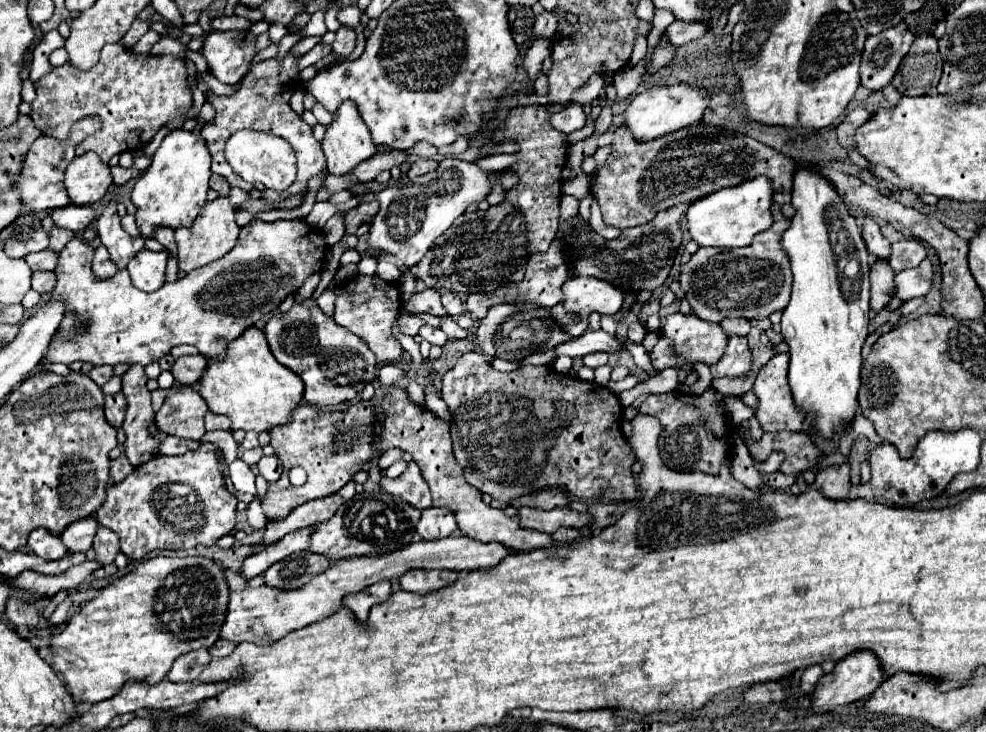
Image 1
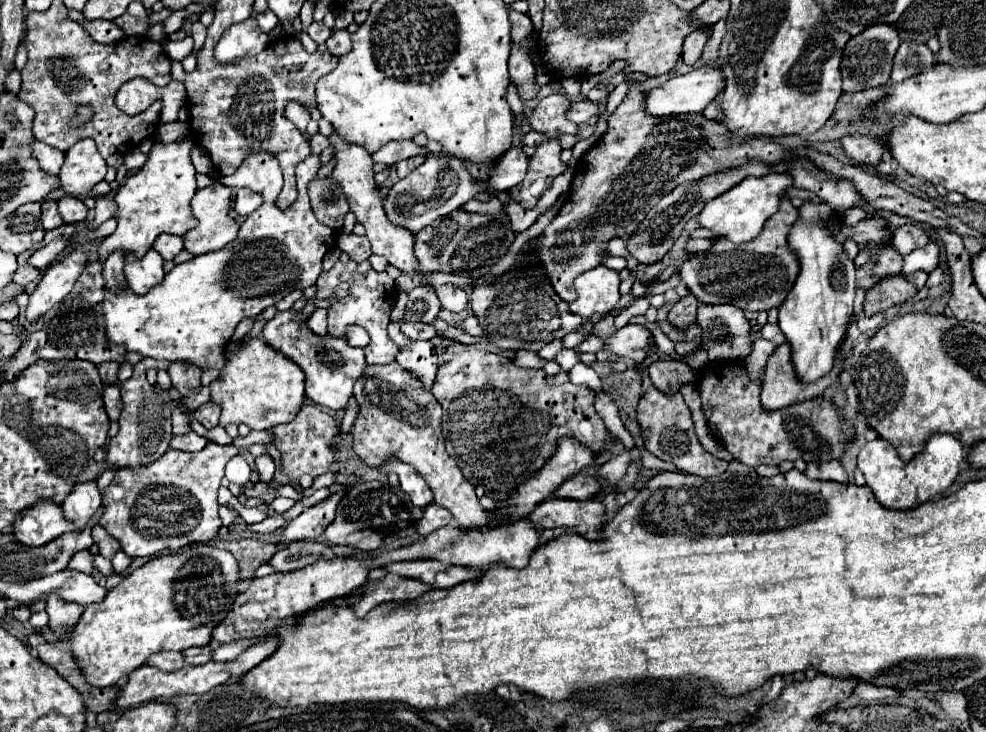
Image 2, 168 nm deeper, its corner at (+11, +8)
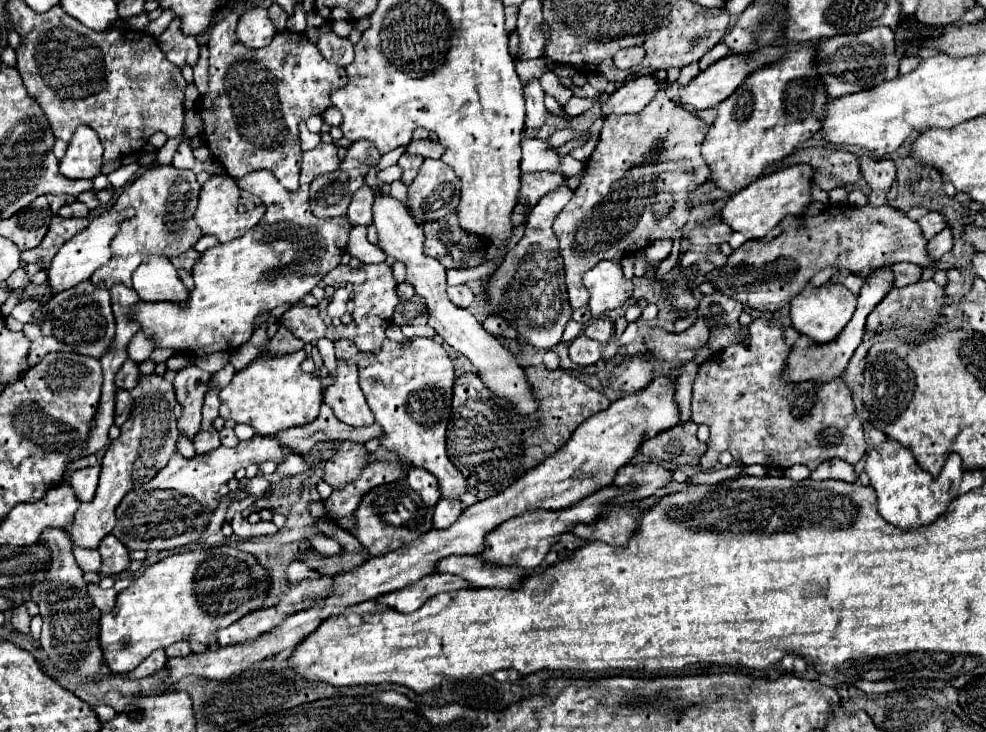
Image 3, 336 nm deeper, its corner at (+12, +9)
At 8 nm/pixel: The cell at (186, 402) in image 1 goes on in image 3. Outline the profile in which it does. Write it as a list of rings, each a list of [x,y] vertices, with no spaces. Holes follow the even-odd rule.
[[[184,434],[178,436],[178,444],[176,444],[176,450],[184,456],[184,458],[192,458],[196,452],[194,452],[194,446],[192,446],[192,440],[184,438]]]

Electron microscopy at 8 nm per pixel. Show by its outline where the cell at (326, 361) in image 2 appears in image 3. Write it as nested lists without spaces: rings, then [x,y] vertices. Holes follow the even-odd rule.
[[[336,360],[336,378],[324,386],[324,404],[328,404],[336,418],[350,426],[370,426],[374,416],[358,386],[358,370],[354,362]]]

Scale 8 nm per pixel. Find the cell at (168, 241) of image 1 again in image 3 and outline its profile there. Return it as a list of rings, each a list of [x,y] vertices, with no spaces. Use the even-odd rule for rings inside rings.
[[[192,248],[192,250],[186,250],[184,254],[176,256],[176,258],[170,258],[170,262],[172,262],[176,268],[186,268],[186,270],[190,270],[192,264],[194,264],[194,260],[196,260],[198,256],[200,256],[200,254]]]

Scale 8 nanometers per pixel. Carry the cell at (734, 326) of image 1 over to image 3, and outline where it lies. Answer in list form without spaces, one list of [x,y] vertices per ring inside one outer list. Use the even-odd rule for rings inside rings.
[[[720,292],[704,296],[698,314],[704,318],[706,326],[710,328],[708,348],[712,352],[726,350],[732,344],[744,344],[750,334],[744,326],[740,326],[738,318],[744,312],[744,306],[732,298],[726,298]]]

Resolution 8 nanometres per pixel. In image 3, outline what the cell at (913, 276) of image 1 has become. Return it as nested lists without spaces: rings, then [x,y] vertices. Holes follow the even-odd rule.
[[[944,228],[928,242],[928,256],[934,258],[934,262],[938,262],[946,252],[950,252],[950,248],[952,248],[952,232]]]

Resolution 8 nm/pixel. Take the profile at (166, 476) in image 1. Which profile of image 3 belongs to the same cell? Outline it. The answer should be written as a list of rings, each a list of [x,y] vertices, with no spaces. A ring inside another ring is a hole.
[[[252,436],[250,440],[240,442],[236,448],[218,446],[216,450],[196,458],[184,458],[180,452],[176,452],[164,470],[160,470],[148,484],[138,490],[130,490],[124,496],[116,508],[116,526],[112,534],[128,550],[174,550],[194,544],[204,534],[214,510],[220,504],[222,496],[218,494],[218,488],[232,480],[238,468],[262,464],[266,460],[280,462],[290,452],[292,450],[280,446],[272,436]]]

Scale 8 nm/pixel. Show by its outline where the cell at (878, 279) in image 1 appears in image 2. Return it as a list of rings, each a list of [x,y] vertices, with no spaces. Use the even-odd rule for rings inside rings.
[[[887,277],[865,293],[863,311],[867,317],[871,317],[875,313],[887,311],[893,305],[905,303],[915,295],[917,295],[917,287],[905,281],[905,277]]]

